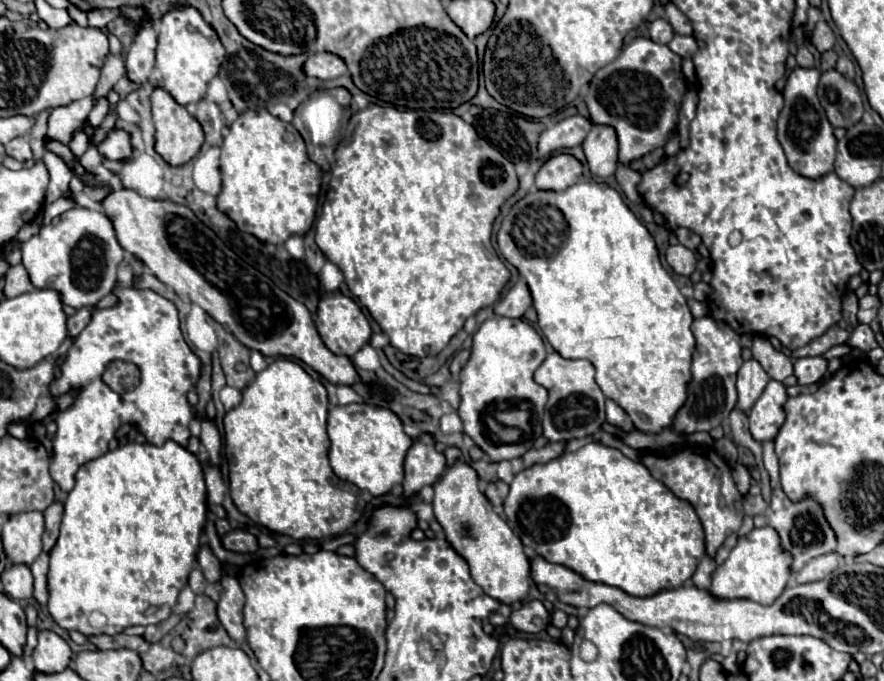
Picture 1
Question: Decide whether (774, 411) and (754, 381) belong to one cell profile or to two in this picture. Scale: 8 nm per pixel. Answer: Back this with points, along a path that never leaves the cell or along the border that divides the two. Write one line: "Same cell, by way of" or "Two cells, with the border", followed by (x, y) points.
Two cells, with the border (746, 413), (754, 406), (754, 403), (760, 398), (764, 389), (766, 389), (766, 385), (771, 380)

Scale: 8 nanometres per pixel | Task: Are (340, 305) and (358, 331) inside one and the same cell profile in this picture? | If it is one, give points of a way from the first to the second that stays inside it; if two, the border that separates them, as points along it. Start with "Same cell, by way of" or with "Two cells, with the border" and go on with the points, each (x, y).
Same cell, by way of (353, 327)

